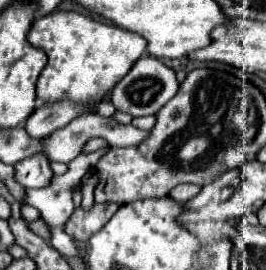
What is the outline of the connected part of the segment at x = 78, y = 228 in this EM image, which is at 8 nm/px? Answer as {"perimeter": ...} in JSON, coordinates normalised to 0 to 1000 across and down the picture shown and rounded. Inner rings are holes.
{"perimeter":[[[353,756],[346,778],[278,778],[278,793],[263,800],[256,830],[248,830],[248,859],[293,889],[323,889],[346,881],[361,867],[361,852],[383,852],[383,837],[421,807],[421,793],[444,778],[444,756]]]}

